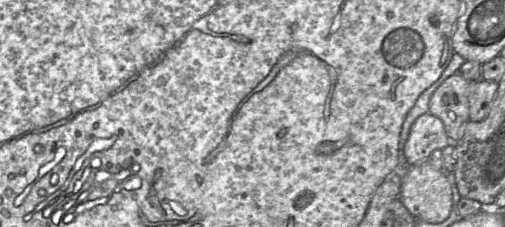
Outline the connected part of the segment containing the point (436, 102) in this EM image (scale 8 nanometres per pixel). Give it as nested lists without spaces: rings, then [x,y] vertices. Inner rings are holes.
[[[459,73],[448,77],[433,93],[429,102],[430,114],[438,117],[444,125],[450,143],[462,136],[469,121],[469,85]]]

